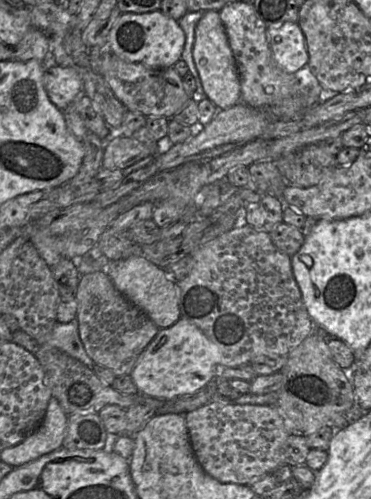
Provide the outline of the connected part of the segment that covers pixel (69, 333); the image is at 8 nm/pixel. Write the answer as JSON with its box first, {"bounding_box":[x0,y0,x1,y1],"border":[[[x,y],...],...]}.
{"bounding_box":[52,317,93,370],"border":[[[77,317],[69,323],[56,323],[52,331],[52,346],[79,360],[93,370],[91,358],[87,355],[79,336]]]}

